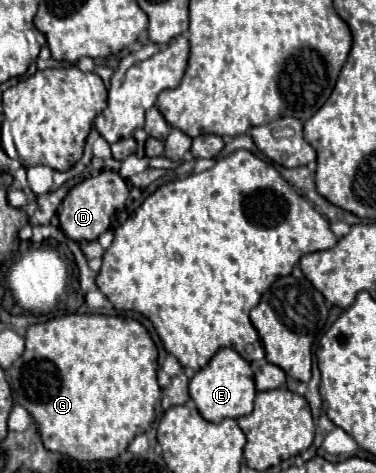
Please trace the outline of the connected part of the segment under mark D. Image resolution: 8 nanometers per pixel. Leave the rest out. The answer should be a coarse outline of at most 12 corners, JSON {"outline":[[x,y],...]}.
{"outline":[[116,171],[74,185],[60,229],[94,241],[125,206],[128,183]]}

